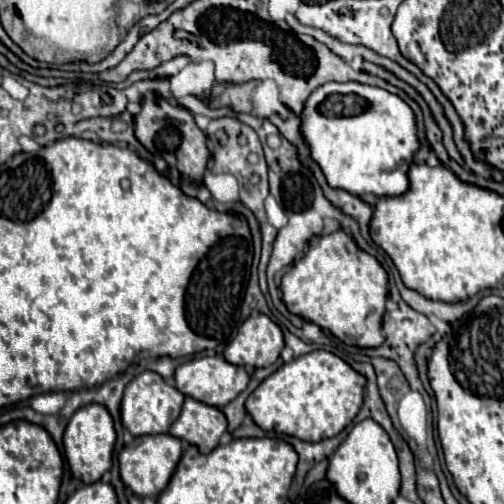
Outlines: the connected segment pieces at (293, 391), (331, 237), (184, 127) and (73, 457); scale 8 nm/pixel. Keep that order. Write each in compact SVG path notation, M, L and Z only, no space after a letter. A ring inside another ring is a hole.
M314 350L278 368L248 396L246 410L252 420L264 430L274 434L288 434L304 442L320 442L338 436L358 414L362 406L362 390L366 378L354 372L344 360L326 352Z
M336 230L320 236L318 244L310 246L306 256L284 274L280 290L288 312L318 324L338 340L358 348L376 348L384 342L382 316L388 296L388 274L346 232Z
M148 96L142 100L142 110L134 118L136 124L136 138L150 154L160 154L170 168L176 168L182 176L186 176L190 182L202 182L210 152L206 146L206 134L196 126L192 114L186 108L174 106L162 96Z
M88 404L84 408L78 408L74 416L68 420L62 442L64 442L64 454L66 454L72 476L82 480L82 484L98 482L100 476L108 472L112 466L112 450L116 442L114 424L108 410L100 404Z

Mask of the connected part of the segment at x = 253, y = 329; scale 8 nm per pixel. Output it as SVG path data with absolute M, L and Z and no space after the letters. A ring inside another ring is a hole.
M252 314L226 346L224 358L236 366L272 366L284 348L282 330L264 314Z

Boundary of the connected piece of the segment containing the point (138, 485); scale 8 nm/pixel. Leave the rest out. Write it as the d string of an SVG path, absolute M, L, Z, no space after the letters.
M156 434L156 436L138 436L134 438L132 444L128 444L120 454L118 454L118 464L120 464L120 478L122 482L140 498L146 496L158 496L160 490L168 484L168 478L172 476L176 462L180 460L182 454L182 442L170 434Z

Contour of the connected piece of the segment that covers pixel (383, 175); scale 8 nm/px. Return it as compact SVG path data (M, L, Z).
M328 82L318 86L304 102L300 134L310 148L312 160L322 168L326 182L332 188L350 194L368 192L374 196L400 196L408 190L408 164L412 162L412 154L418 150L418 138L414 112L402 98L360 82Z

